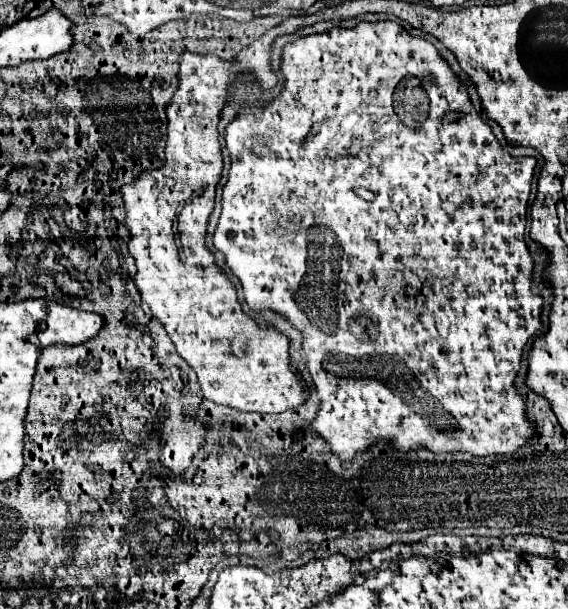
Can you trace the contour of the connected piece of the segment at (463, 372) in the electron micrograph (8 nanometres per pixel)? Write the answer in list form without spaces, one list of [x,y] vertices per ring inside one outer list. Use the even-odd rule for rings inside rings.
[[[393,20],[359,22],[355,28],[331,28],[329,32],[301,36],[283,46],[277,74],[285,80],[281,94],[263,106],[245,100],[235,120],[225,126],[225,146],[229,150],[231,168],[223,186],[221,216],[213,232],[213,244],[225,254],[227,266],[239,278],[243,300],[253,310],[271,310],[287,318],[291,326],[303,334],[301,356],[321,400],[319,412],[315,420],[309,422],[309,428],[323,436],[343,462],[351,462],[375,442],[389,442],[393,450],[399,452],[419,448],[441,448],[443,452],[443,448],[447,448],[447,452],[469,452],[473,456],[513,454],[527,446],[537,428],[535,422],[527,418],[525,398],[519,394],[515,382],[521,368],[523,346],[541,330],[543,296],[531,288],[535,264],[524,240],[529,192],[537,160],[531,156],[509,156],[497,142],[489,124],[477,114],[469,100],[467,86],[439,50],[425,38],[407,34],[407,30]],[[351,188],[365,188],[373,198],[363,198],[361,190]]]

